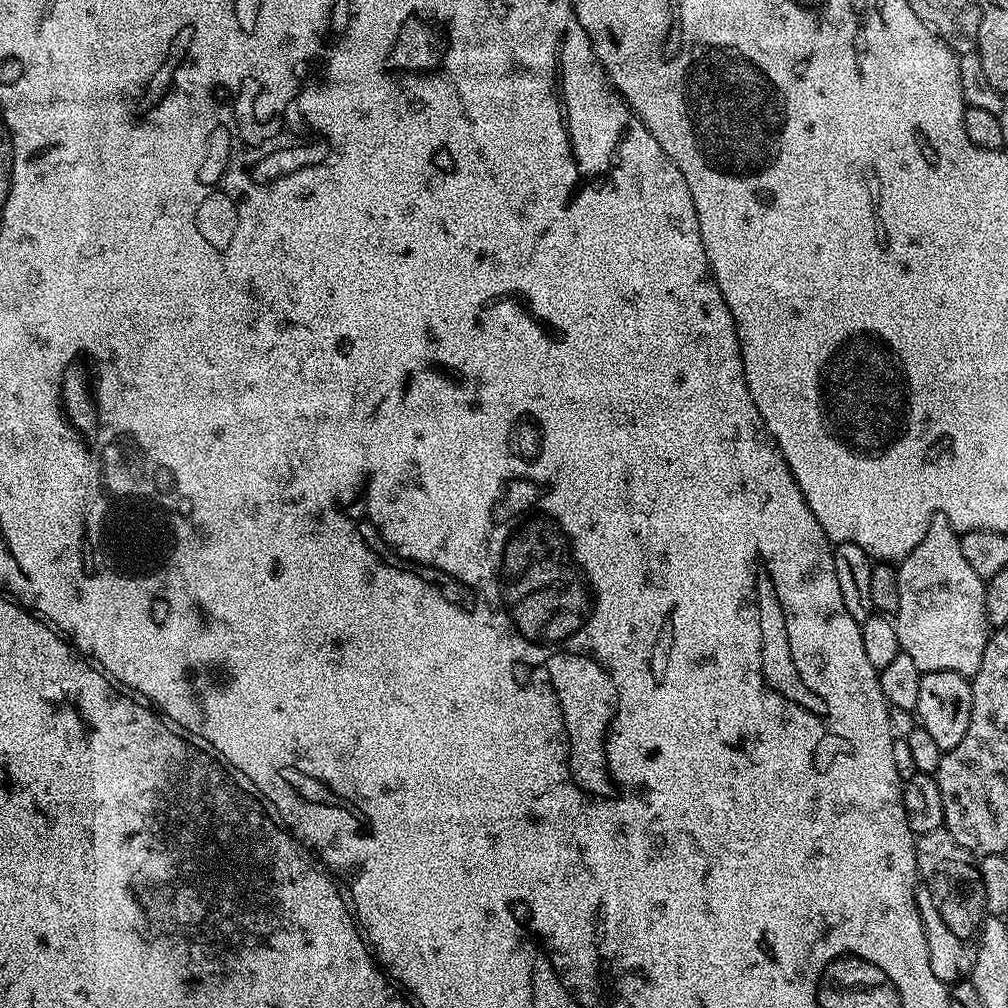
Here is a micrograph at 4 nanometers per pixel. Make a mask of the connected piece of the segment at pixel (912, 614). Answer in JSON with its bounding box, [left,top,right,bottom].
[894,514,990,678]

